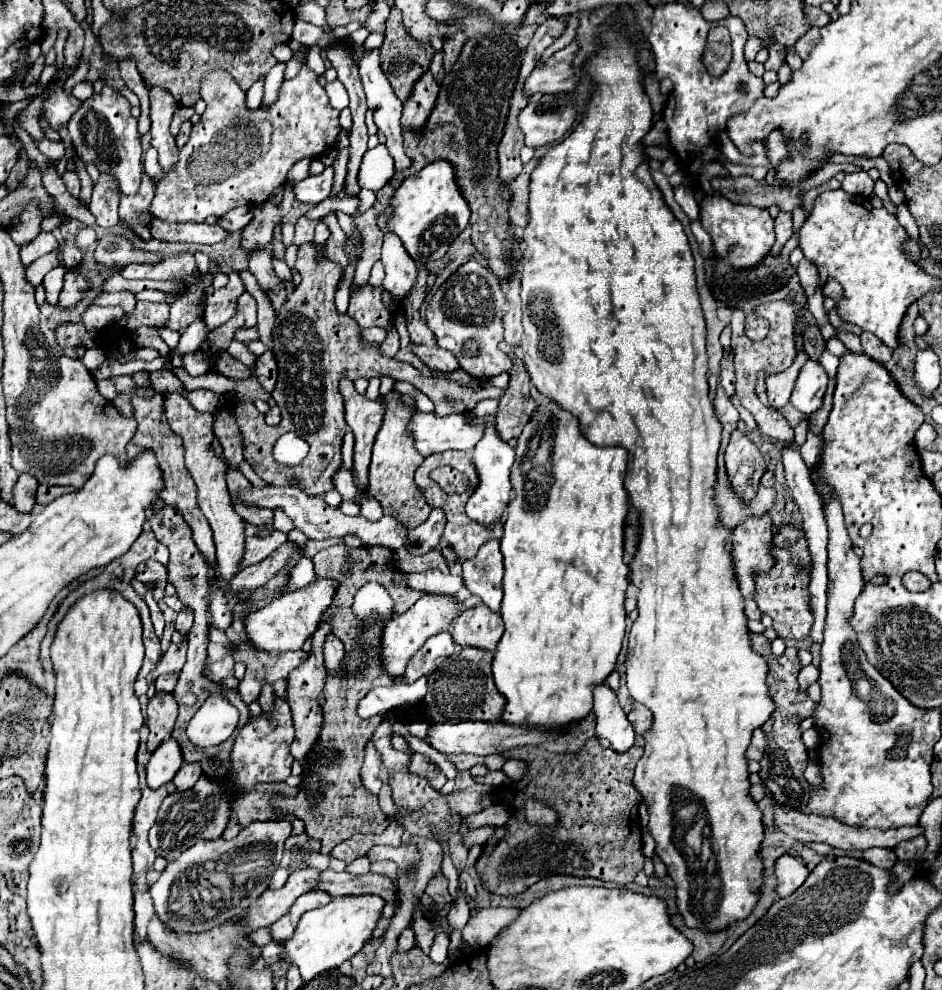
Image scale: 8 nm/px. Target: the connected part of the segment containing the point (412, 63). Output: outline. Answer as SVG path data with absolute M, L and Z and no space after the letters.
M394 6L388 16L388 22L386 22L386 38L384 38L384 44L380 46L380 52L382 52L382 70L386 70L386 76L394 88L396 96L402 102L406 102L410 98L418 78L422 78L422 74L428 72L428 68L430 68L430 62L434 58L432 46L410 38L410 34L402 26L402 12Z

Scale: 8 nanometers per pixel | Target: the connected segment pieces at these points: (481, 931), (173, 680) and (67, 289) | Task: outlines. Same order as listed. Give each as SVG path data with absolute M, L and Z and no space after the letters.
M482 908L470 916L462 930L462 938L470 948L486 948L496 934L520 916L522 908Z
M170 672L170 674L162 674L156 678L156 690L158 692L172 692L178 684L178 676L180 672Z
M66 274L64 276L64 288L62 288L62 306L70 308L82 298L82 290L88 288L88 282L84 276L78 274Z

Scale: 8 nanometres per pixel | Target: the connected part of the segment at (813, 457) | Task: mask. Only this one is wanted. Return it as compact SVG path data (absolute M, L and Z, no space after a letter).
M810 432L810 434L808 434L808 440L806 440L804 446L800 448L802 458L804 458L804 462L806 462L806 466L808 466L810 470L814 470L814 466L818 464L818 452L820 452L820 450L822 450L822 438Z

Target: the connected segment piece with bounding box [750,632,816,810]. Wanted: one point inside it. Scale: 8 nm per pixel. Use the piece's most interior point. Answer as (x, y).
(785, 757)

